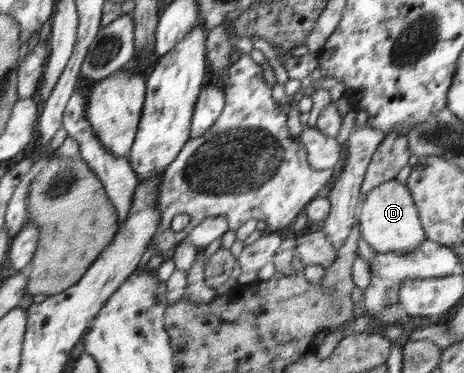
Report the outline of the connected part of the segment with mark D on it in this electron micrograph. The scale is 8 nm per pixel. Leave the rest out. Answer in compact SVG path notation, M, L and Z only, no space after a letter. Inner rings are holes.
M396 179L388 180L365 194L360 209L357 215L360 236L376 252L410 252L419 248L427 238L412 191Z

